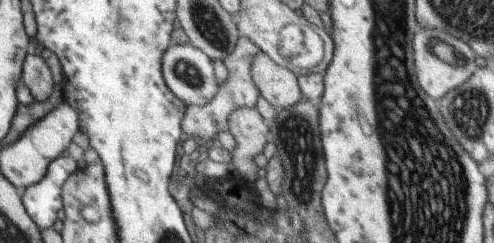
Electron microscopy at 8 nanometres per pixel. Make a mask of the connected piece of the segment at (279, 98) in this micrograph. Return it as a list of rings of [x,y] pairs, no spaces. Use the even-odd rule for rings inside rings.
[[[262,52],[257,53],[253,57],[251,75],[253,84],[256,85],[256,88],[260,89],[261,97],[269,105],[273,106],[275,110],[291,107],[291,105],[295,105],[295,103],[299,103],[303,99],[295,75],[291,71],[276,65]]]

